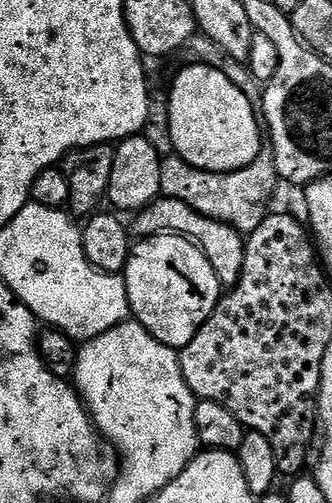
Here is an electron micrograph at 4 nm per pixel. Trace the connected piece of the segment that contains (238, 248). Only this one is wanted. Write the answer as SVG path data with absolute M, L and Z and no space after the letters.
M172 198L172 203L153 201L148 208L138 210L133 221L133 232L139 238L155 237L158 233L177 233L188 238L189 241L193 241L206 256L208 263L212 263L212 271L216 271L216 279L221 283L223 290L233 289L235 283L240 279L240 271L244 267L246 243L243 234L232 226L205 217L203 214L197 213L188 203L182 203L180 199L174 198Z

